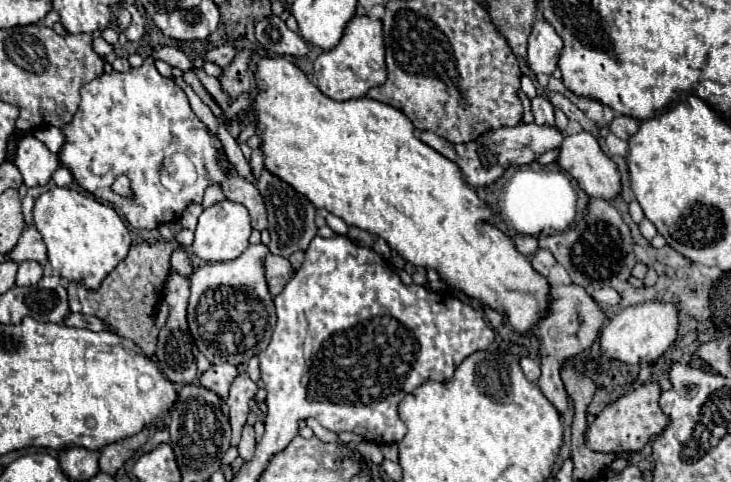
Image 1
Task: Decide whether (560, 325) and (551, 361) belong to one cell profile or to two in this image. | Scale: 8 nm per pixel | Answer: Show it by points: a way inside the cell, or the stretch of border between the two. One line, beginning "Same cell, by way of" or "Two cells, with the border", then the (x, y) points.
Same cell, by way of (564, 344)

